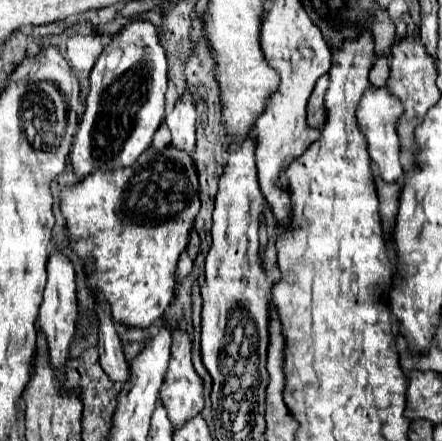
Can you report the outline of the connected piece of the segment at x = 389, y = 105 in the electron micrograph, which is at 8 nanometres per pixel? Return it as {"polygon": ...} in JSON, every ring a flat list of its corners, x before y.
{"polygon":[[370,85,368,91,364,91,358,111,356,111,360,129,364,129,364,135,366,135,370,159,378,163,380,175,386,183,394,183,402,175,400,143,398,143,398,135,396,135,396,125,398,125,398,119,402,117,402,113,404,113,404,107,402,107,400,99,396,95,392,95,388,91,388,87,374,87,374,85]]}

